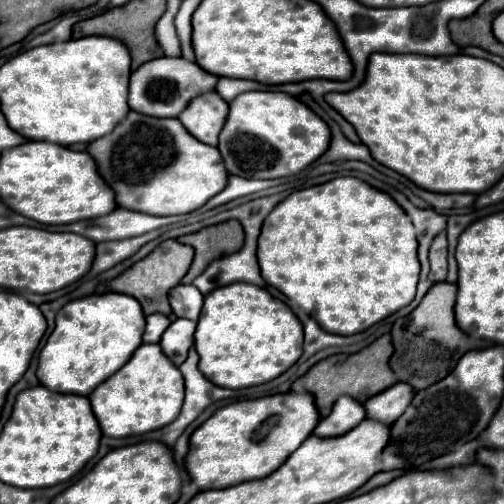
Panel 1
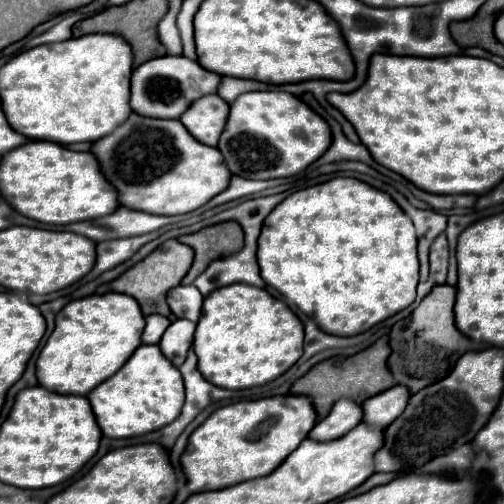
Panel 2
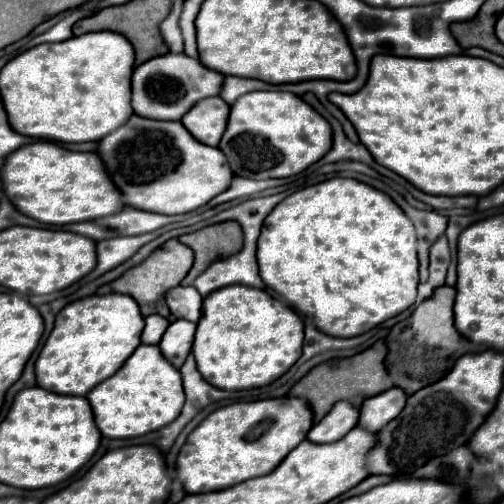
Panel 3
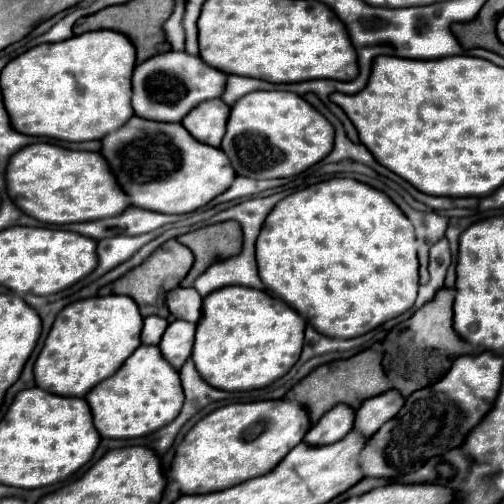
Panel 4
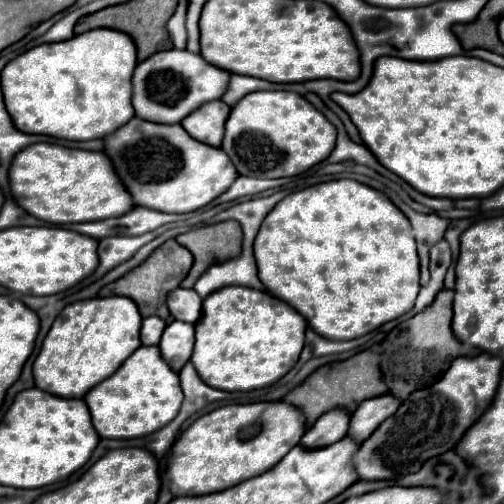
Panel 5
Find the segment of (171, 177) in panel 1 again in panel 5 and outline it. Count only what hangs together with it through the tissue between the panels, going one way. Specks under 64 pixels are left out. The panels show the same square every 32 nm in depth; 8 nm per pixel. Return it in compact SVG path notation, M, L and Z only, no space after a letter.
M132 118L128 124L106 136L110 156L120 180L130 190L136 206L156 210L198 210L224 194L238 178L234 164L222 148L192 140L180 124L152 124Z

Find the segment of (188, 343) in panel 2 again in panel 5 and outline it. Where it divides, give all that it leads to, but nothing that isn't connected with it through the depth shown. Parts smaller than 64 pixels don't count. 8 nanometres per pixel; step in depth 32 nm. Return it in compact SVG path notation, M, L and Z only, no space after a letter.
M174 320L166 326L162 340L158 344L162 358L172 366L172 370L180 370L192 356L194 348L194 326Z

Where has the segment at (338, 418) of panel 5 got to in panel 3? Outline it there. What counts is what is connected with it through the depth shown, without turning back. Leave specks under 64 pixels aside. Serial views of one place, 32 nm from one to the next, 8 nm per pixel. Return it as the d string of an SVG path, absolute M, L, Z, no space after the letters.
M338 402L318 424L312 426L306 440L312 440L314 444L340 440L356 426L356 412L358 408L354 408L350 402Z

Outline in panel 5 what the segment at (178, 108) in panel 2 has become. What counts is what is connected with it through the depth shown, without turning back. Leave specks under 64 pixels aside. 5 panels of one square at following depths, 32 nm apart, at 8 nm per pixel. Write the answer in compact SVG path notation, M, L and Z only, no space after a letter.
M162 50L140 62L134 70L134 96L132 104L136 116L156 124L180 124L188 114L206 102L220 100L230 82L230 74L210 62L200 54L188 50Z

